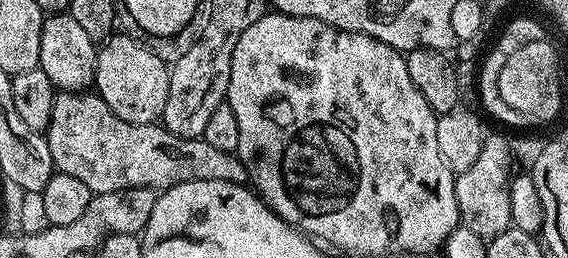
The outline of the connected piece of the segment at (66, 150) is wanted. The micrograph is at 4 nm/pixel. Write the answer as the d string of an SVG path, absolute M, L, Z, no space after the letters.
M94 91L55 92L52 119L44 136L55 170L80 179L94 195L130 188L165 191L189 181L246 185L251 180L237 153L220 151L197 137L177 137L158 123L128 123L116 116Z

